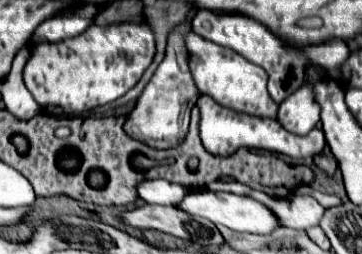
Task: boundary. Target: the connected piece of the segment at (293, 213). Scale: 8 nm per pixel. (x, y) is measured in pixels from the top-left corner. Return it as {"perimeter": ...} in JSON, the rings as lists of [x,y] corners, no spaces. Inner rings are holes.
{"perimeter":[[[273,199],[271,209],[281,227],[309,229],[317,225],[317,209],[309,199]]]}

